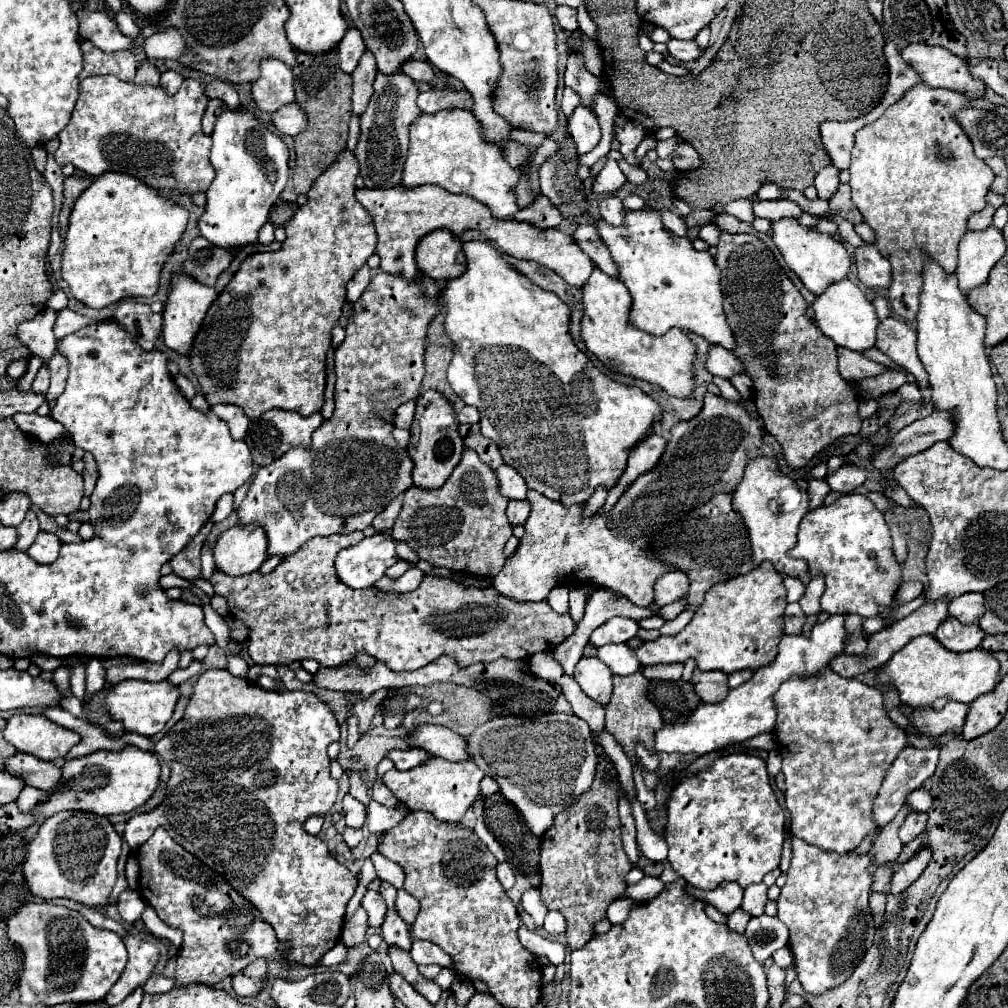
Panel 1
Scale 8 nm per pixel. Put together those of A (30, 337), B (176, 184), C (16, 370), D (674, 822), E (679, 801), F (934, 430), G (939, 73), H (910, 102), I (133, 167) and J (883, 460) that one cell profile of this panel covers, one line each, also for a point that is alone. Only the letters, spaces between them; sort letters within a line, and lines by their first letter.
A
B I
C
D E
F J
G
H

